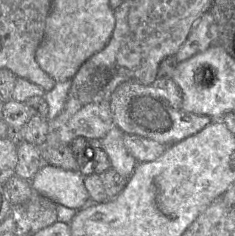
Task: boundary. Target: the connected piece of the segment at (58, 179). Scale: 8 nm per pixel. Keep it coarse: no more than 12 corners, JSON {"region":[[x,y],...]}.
{"region":[[44,163],[33,193],[79,210],[90,199],[83,171]]}

